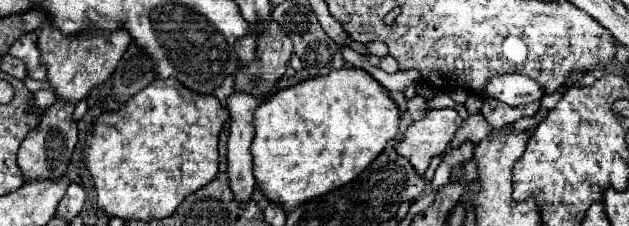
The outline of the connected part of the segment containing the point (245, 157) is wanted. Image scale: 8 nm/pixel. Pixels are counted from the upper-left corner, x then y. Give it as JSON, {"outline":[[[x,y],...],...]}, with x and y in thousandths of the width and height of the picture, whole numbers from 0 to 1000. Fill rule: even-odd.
{"outline":[[[369,420],[362,438],[362,491],[369,518],[366,553],[366,615],[362,615],[362,774],[366,774],[366,836],[372,854],[372,881],[382,916],[388,916],[404,854],[404,774],[401,774],[401,677],[397,642],[404,615],[404,544],[401,509],[410,473],[410,438],[397,438],[397,420]]]}

